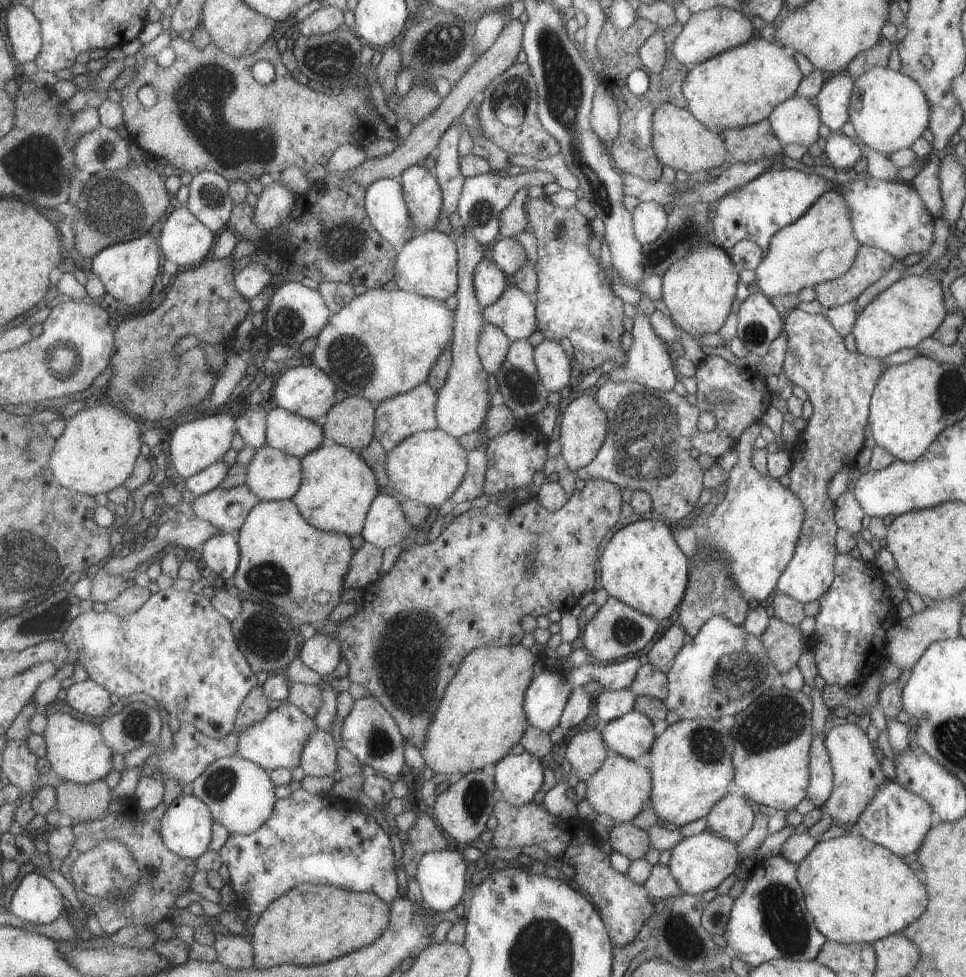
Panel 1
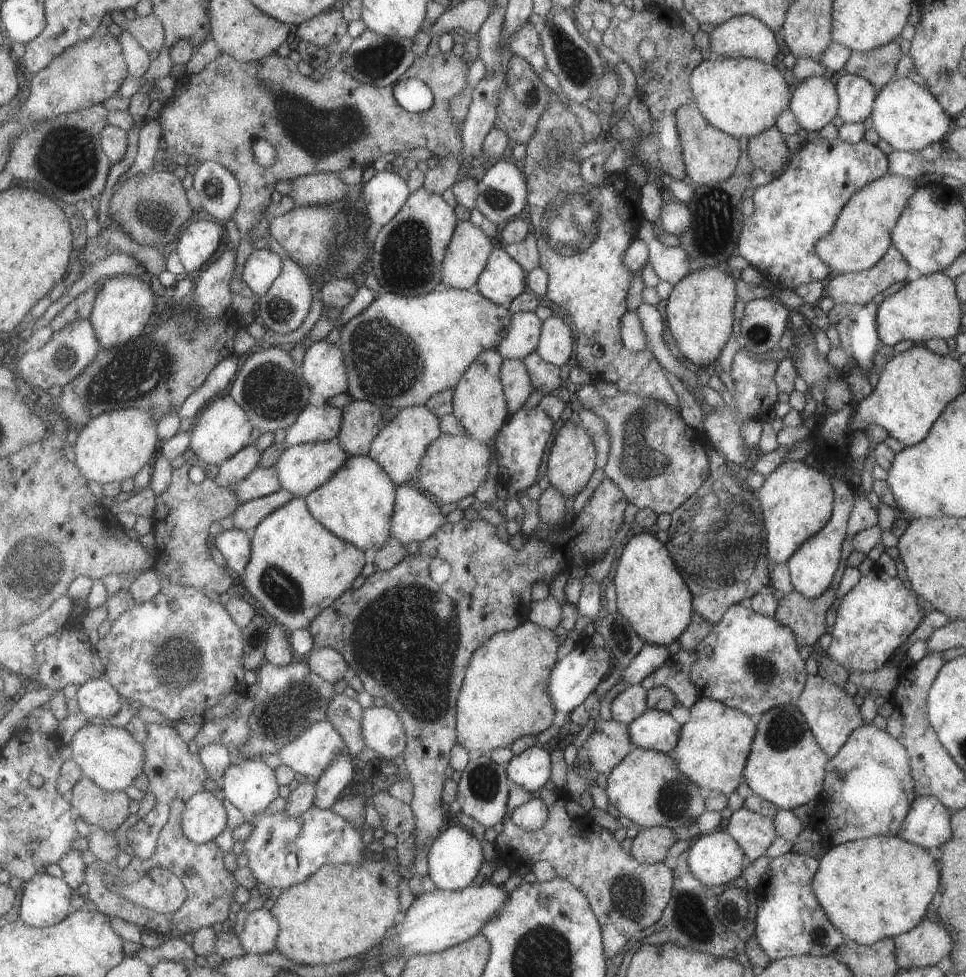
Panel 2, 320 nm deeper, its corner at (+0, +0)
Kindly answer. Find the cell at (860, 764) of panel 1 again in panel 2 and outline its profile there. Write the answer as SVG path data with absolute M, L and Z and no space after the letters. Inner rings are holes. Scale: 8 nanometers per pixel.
M865 723L851 731L837 754L825 763L824 769L817 800L821 800L827 810L825 822L831 844L897 836L916 794L906 750L896 738L886 729Z

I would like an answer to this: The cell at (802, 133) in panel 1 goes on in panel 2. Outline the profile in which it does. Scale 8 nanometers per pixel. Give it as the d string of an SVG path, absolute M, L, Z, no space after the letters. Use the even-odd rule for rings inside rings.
M822 75L798 81L797 87L790 94L788 108L800 128L810 135L815 134L837 115L835 79Z

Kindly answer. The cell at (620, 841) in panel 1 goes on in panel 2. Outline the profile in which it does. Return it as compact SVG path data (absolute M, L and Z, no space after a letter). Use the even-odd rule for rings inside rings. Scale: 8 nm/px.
M664 826L639 829L632 838L630 853L637 862L655 864L664 861L669 847L677 841L672 829Z

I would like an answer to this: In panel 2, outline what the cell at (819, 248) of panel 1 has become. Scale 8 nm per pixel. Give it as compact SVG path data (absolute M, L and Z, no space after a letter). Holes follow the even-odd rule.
M885 173L860 188L840 210L831 232L814 244L816 255L832 274L861 272L871 268L891 246L890 234L907 199L919 188L913 179Z

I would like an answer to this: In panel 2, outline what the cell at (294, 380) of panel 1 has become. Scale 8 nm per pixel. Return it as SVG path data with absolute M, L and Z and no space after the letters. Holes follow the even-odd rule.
M325 339L315 341L306 350L302 367L312 391L323 398L333 398L341 392L348 393L348 368L338 342L331 343Z

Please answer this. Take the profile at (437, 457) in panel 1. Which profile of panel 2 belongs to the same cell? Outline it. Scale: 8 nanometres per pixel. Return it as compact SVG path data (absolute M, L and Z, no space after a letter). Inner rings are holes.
M439 435L430 442L426 453L423 454L419 467L416 485L420 490L425 490L432 498L437 498L440 503L455 502L472 495L487 476L491 452L486 443L476 441L469 435Z

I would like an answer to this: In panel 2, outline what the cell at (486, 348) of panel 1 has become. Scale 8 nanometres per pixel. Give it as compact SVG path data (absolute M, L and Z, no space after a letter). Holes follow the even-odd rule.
M502 359L500 381L507 401L507 410L509 412L519 410L525 404L527 396L533 391L523 361L519 359Z

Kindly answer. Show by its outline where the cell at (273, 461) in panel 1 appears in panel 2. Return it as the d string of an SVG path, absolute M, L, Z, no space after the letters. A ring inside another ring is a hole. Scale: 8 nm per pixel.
M338 438L330 441L291 445L279 459L278 470L283 489L290 490L295 496L306 497L319 487L327 484L351 458Z

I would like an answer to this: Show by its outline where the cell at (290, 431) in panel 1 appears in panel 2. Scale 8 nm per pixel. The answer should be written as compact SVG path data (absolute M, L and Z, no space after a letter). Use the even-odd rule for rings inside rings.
M327 402L321 406L309 405L297 422L286 429L285 440L290 445L333 440L341 434L343 419L344 409Z

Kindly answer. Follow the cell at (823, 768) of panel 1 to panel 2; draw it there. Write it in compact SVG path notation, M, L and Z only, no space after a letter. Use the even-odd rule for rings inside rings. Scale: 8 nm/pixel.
M818 672L806 676L803 690L794 703L807 721L815 742L829 759L837 754L852 730L865 724L859 715L859 707L853 703L853 697L843 687L827 682Z

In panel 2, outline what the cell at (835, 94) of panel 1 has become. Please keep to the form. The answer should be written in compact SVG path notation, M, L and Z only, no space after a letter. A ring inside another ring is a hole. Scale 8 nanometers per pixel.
M842 71L835 78L837 115L845 123L863 122L870 116L878 91L863 77Z

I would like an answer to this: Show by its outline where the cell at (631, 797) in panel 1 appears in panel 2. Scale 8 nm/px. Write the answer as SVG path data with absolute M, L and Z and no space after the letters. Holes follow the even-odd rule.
M633 746L623 760L616 764L607 775L604 791L608 802L618 811L620 819L624 822L633 822L640 829L656 826L669 827L670 829L677 828L677 826L687 827L706 811L703 805L705 797L701 794L700 788L679 772L676 762L670 755L653 749Z

